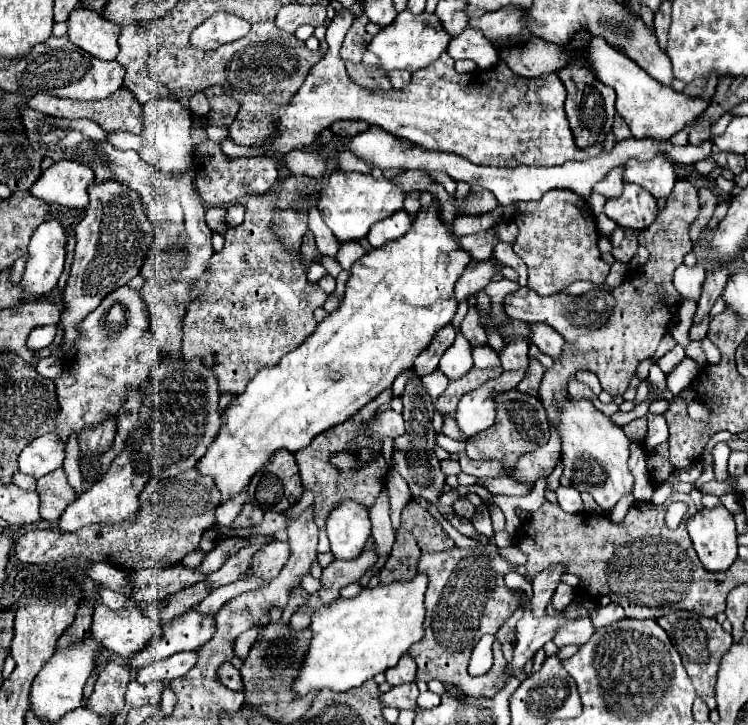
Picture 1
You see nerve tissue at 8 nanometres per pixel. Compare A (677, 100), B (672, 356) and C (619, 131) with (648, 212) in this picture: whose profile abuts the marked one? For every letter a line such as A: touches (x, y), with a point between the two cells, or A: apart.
A: apart
B: apart
C: apart

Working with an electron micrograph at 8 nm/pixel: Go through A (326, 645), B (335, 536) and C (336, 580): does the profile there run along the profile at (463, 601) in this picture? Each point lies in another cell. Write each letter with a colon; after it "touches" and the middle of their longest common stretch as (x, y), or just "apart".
A: touches (424, 608)
B: apart
C: apart

